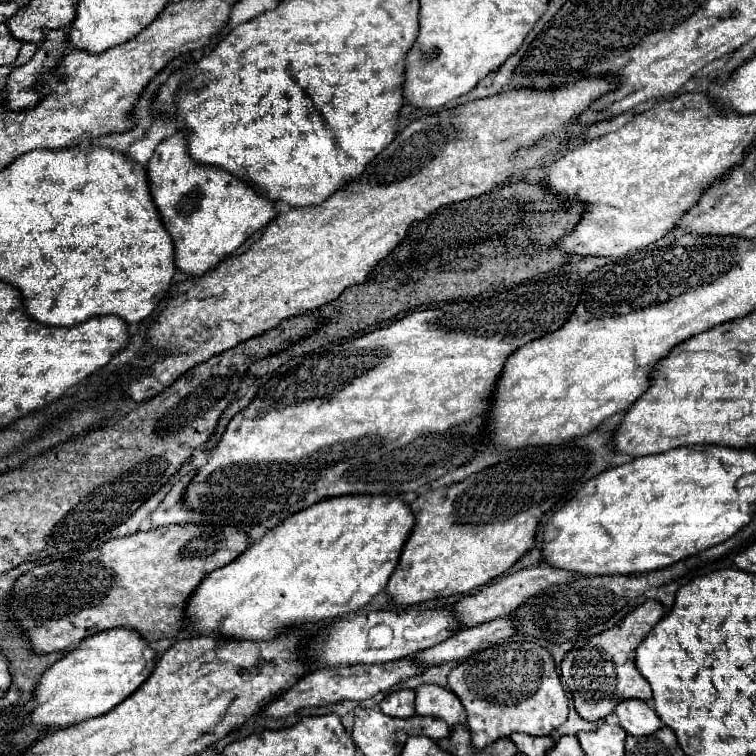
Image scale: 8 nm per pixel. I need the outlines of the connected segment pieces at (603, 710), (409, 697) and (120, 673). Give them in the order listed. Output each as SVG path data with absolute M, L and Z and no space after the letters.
M646 601L642 605L638 605L632 613L628 613L624 617L624 621L620 625L614 625L612 629L598 633L594 637L588 637L586 641L582 641L580 647L574 647L566 653L564 661L562 661L562 679L566 681L572 697L574 697L574 707L578 711L580 717L588 719L588 721L598 721L606 715L610 715L614 711L614 707L624 701L624 699L642 699L648 701L652 697L652 689L650 683L638 673L636 663L634 663L634 649L638 647L638 643L648 635L648 631L664 617L664 607L658 601Z
M400 689L400 691L392 691L382 703L380 709L382 713L390 715L390 717L412 717L416 705L416 697L414 691L410 689Z
M110 629L96 635L90 635L78 643L76 649L70 649L62 659L58 659L54 665L50 665L32 695L32 709L28 715L28 721L32 725L48 727L48 729L60 729L70 727L76 723L82 723L92 717L100 717L114 709L118 703L122 703L128 695L132 695L152 673L154 669L154 657L156 653L146 645L146 641L132 629Z

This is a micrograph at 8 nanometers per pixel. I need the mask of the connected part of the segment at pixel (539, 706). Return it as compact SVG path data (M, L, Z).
M516 641L516 643L502 643L478 651L450 671L448 687L458 695L458 699L462 701L468 713L468 729L472 733L472 745L478 749L488 747L500 737L510 737L510 733L514 731L528 733L528 735L550 735L568 717L568 697L556 673L554 659L538 643Z

